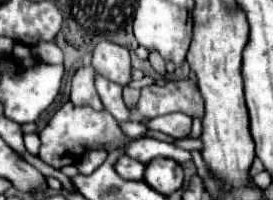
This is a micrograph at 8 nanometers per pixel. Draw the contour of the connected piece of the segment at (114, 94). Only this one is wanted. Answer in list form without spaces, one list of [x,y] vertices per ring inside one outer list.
[[[96,73],[96,91],[100,95],[100,101],[104,109],[116,119],[116,121],[128,121],[128,107],[122,101],[122,85],[112,83],[104,79],[100,73]]]

